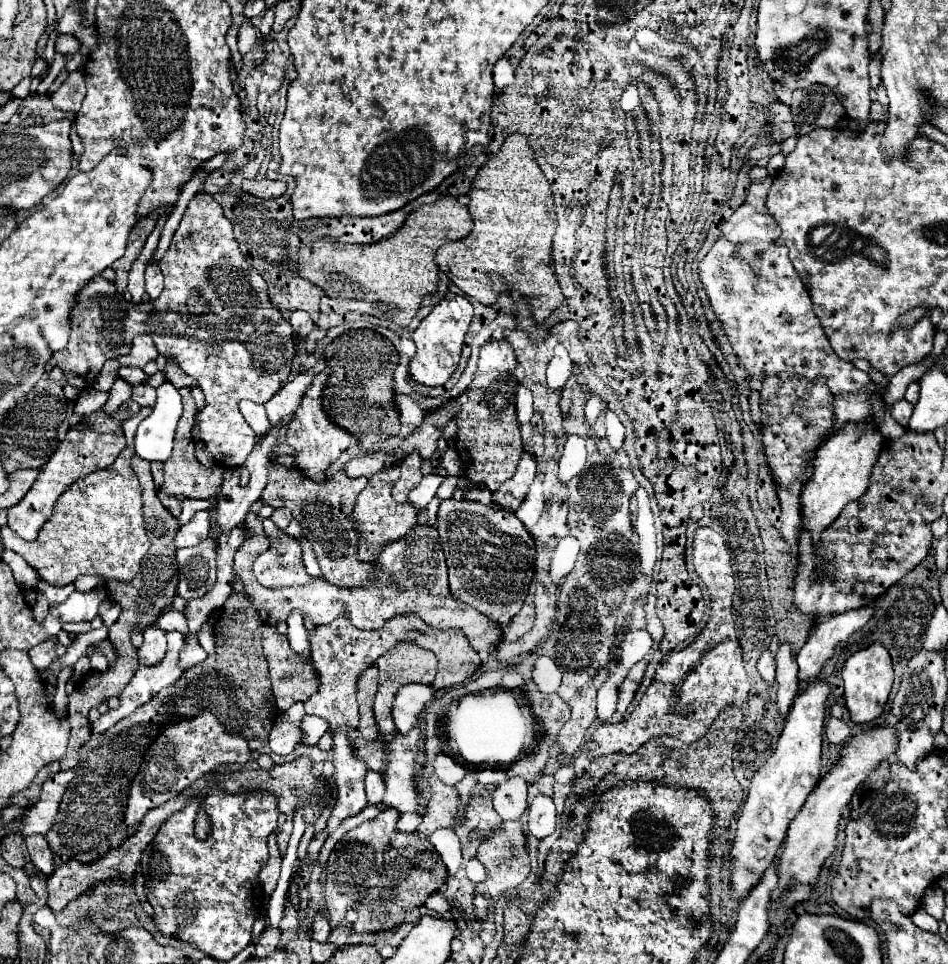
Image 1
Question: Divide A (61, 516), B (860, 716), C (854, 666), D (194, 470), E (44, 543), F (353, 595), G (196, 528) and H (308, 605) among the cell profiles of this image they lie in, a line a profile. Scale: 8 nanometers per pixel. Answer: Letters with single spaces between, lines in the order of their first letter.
A E
B C
D
F H
G

